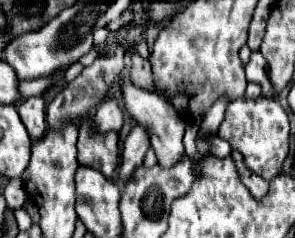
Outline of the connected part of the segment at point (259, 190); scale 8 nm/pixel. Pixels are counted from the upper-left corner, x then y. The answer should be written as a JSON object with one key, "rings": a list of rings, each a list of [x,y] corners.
{"rings":[[[232,150],[232,154],[230,154],[232,158],[234,158],[234,162],[236,162],[236,168],[238,168],[238,174],[240,174],[240,180],[244,182],[244,186],[250,190],[250,194],[256,198],[256,200],[260,200],[260,198],[264,198],[266,196],[266,192],[268,192],[268,182],[266,180],[262,180],[260,176],[256,176],[246,164],[244,164],[244,158],[240,156],[240,152],[236,152],[236,150]]]}

